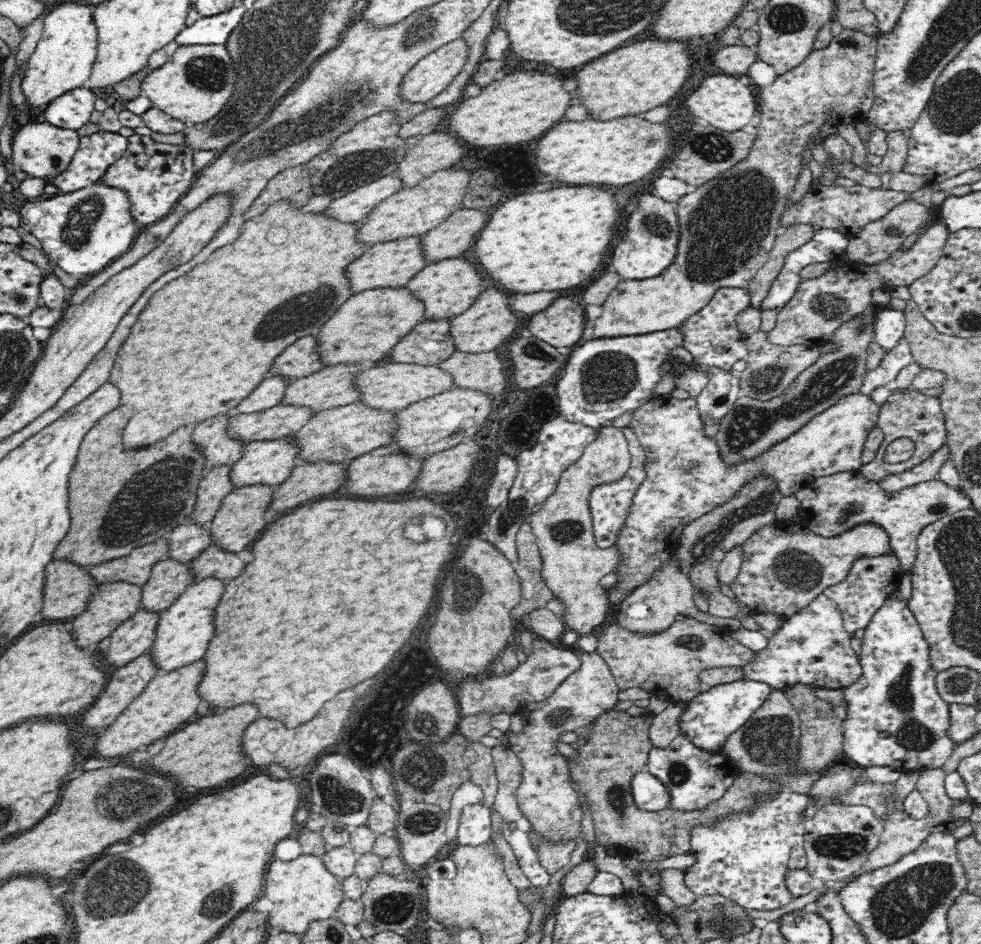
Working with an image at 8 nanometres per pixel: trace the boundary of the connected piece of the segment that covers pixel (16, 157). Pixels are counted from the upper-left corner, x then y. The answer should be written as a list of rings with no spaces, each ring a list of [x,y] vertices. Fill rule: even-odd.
[[[38,119],[22,127],[12,138],[12,165],[20,167],[28,177],[43,178],[52,183],[62,172],[66,172],[76,155],[81,136],[77,131],[52,126],[47,121]]]

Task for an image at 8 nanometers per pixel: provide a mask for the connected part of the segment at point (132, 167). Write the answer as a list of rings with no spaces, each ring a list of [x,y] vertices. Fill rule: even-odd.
[[[136,133],[127,138],[126,154],[110,165],[97,184],[118,190],[125,196],[127,212],[135,228],[145,229],[156,224],[173,211],[174,206],[195,182],[195,151],[186,145],[172,145],[153,141]]]

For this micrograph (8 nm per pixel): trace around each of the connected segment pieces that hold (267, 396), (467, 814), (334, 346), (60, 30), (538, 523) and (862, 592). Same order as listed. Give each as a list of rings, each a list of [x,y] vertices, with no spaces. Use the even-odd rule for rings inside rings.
[[[270,374],[256,390],[250,393],[238,406],[237,412],[251,413],[282,403],[286,390],[291,386],[293,380],[288,375]]]
[[[476,802],[476,804],[467,805],[463,809],[461,820],[459,822],[459,834],[457,844],[480,844],[488,840],[492,833],[492,824],[494,824],[494,814],[496,808],[492,804]]]
[[[410,285],[378,287],[354,293],[318,334],[324,359],[333,365],[342,361],[368,363],[389,358],[390,351],[399,340],[425,319],[427,314],[424,299],[418,297]]]
[[[60,2],[58,8],[52,10],[43,19],[43,31],[40,40],[35,46],[32,56],[28,60],[28,66],[24,71],[24,77],[21,82],[21,93],[24,94],[24,102],[19,109],[24,109],[28,114],[34,112],[41,113],[46,110],[48,104],[52,104],[54,100],[64,96],[66,92],[73,91],[85,86],[87,78],[91,71],[91,64],[95,59],[95,42],[97,32],[91,23],[92,6],[79,6],[71,2]]]
[[[612,424],[600,427],[594,440],[583,448],[582,456],[562,471],[555,491],[545,500],[542,508],[528,517],[528,524],[536,535],[537,545],[544,559],[544,579],[556,591],[556,597],[568,603],[570,616],[566,618],[565,624],[576,627],[580,635],[598,626],[609,614],[610,592],[598,582],[618,562],[614,545],[600,548],[596,544],[587,498],[592,485],[617,479],[630,468],[630,464],[625,429],[613,427]]]
[[[891,553],[880,558],[862,559],[854,564],[850,576],[844,582],[828,588],[823,594],[840,607],[845,629],[853,635],[854,632],[864,630],[870,624],[874,611],[884,604],[884,600],[892,590],[898,589],[900,577],[904,574],[905,572],[899,567],[898,559]]]

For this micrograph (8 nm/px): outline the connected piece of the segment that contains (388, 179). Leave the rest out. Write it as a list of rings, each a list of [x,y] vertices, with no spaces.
[[[392,173],[365,184],[349,192],[346,196],[336,198],[328,207],[328,213],[338,215],[344,221],[365,220],[372,210],[404,188],[404,179],[400,173]]]

